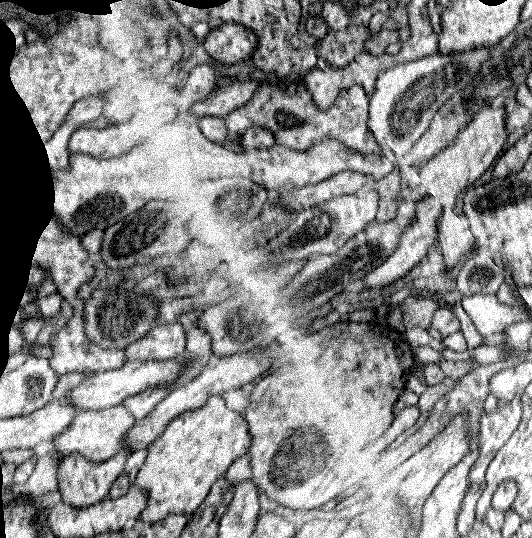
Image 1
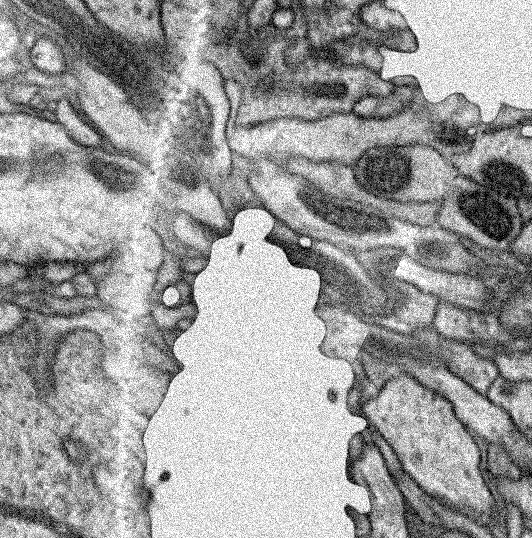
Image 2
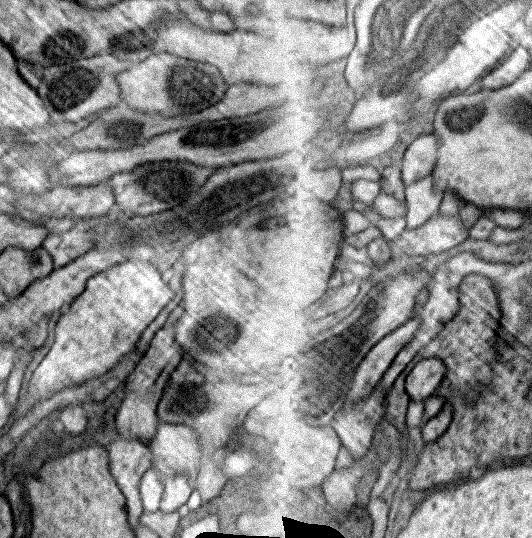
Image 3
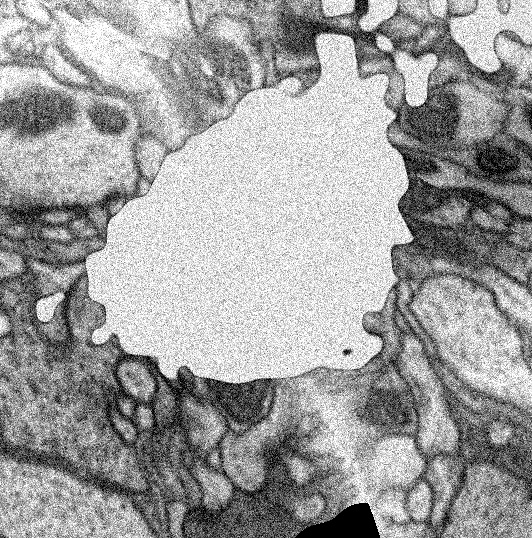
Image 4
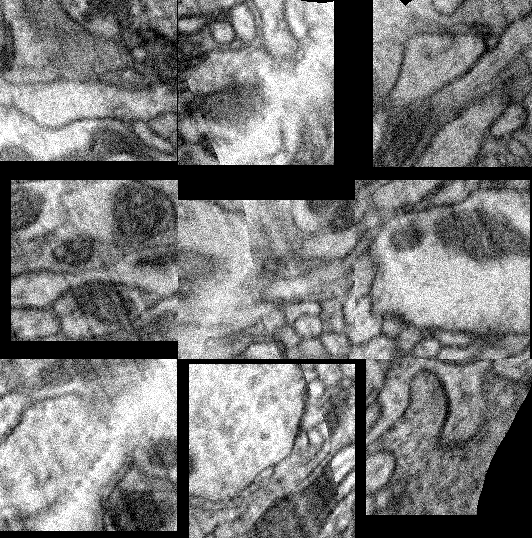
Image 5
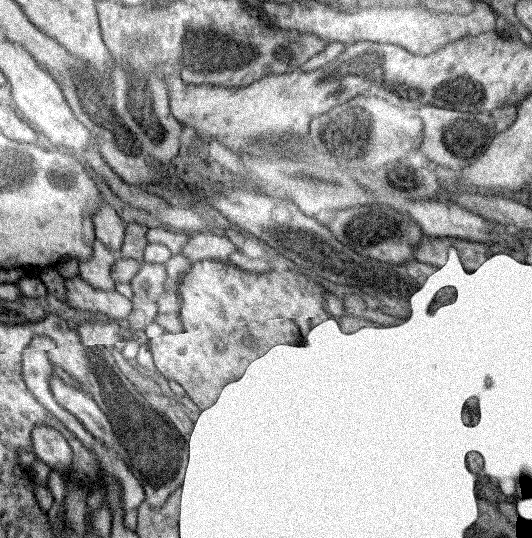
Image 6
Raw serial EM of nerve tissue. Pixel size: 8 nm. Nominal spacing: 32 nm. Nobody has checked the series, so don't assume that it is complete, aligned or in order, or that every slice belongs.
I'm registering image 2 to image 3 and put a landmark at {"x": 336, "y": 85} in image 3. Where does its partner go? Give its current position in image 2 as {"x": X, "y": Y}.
{"x": 238, "y": 182}

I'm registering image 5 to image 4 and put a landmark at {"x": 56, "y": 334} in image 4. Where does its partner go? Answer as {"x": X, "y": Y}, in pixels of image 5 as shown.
{"x": 455, "y": 431}

